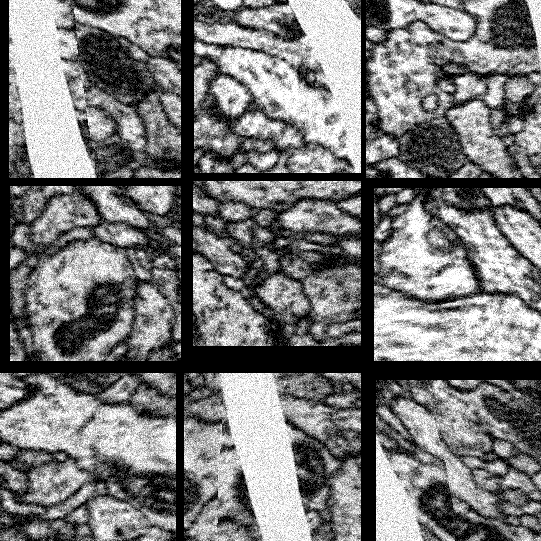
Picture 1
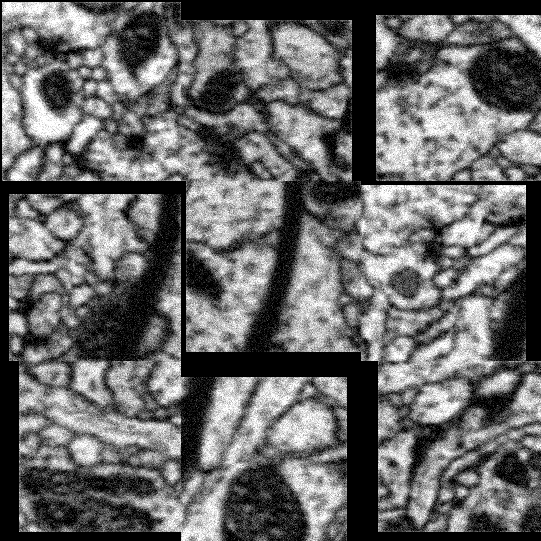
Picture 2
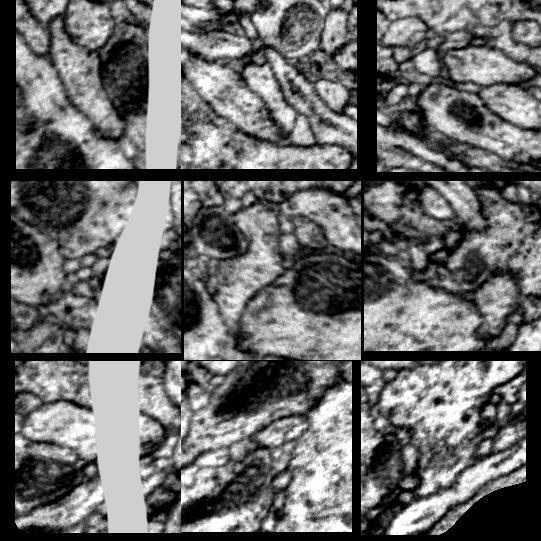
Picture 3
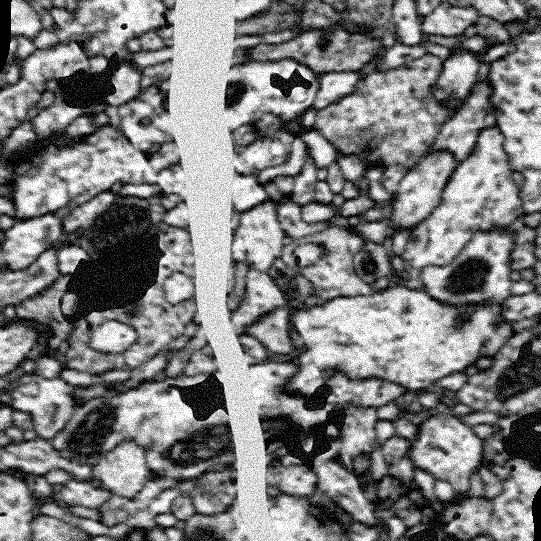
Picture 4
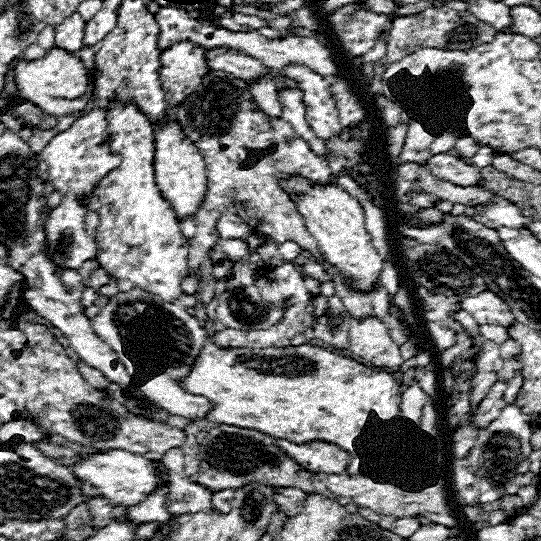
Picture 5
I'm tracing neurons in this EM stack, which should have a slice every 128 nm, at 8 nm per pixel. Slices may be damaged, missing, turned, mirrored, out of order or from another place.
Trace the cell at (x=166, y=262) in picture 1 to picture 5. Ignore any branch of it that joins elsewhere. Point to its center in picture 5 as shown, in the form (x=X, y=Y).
(x=291, y=106)

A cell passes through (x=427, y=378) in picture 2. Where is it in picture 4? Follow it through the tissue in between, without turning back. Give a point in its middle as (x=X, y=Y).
(x=123, y=83)

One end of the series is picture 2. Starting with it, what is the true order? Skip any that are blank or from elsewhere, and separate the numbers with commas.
2, 3, 5, 4, 1

